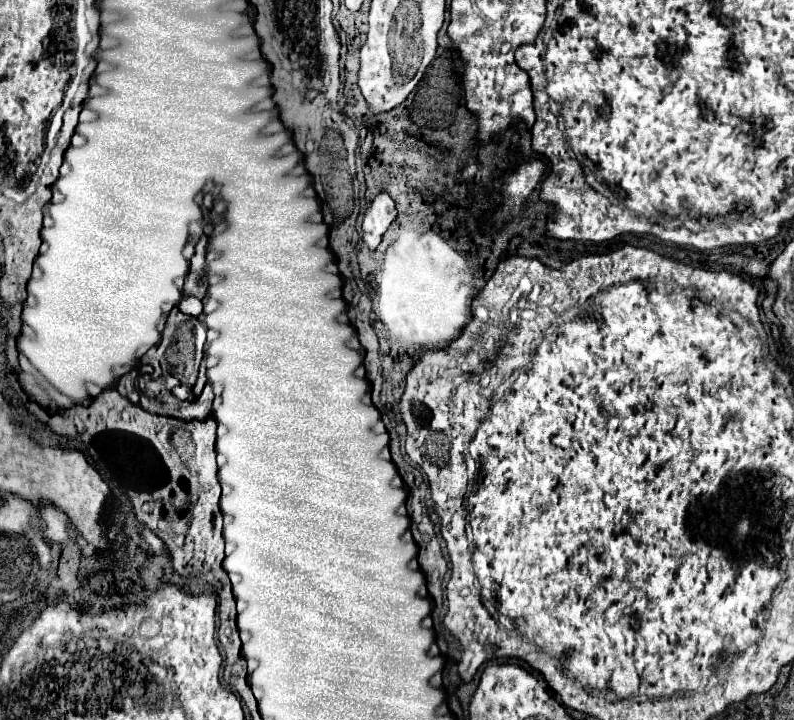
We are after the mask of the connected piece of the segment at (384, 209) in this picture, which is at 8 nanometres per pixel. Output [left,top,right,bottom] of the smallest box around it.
[363,193,397,251]

